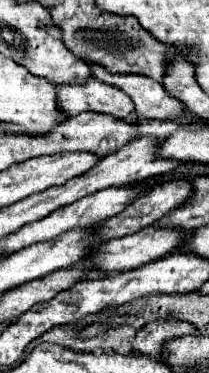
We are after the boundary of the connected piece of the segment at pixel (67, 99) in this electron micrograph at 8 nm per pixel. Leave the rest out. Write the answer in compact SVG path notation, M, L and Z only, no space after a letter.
M92 77L84 85L58 85L56 87L58 107L74 117L84 111L94 113L110 113L116 119L132 119L134 117L134 103L120 91L104 81Z

